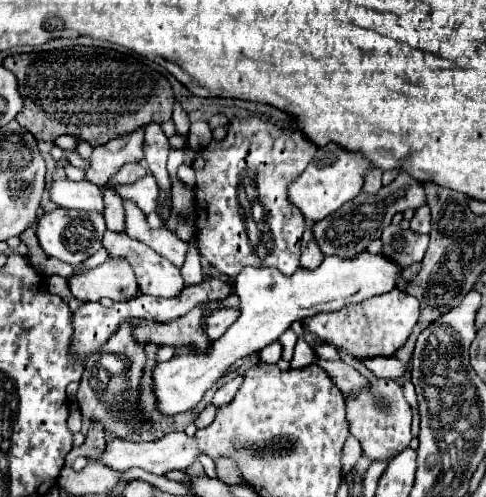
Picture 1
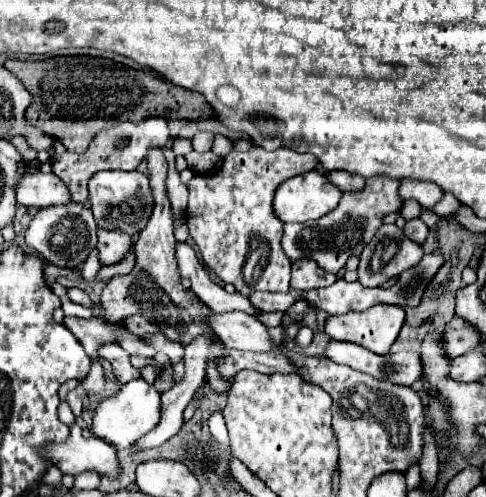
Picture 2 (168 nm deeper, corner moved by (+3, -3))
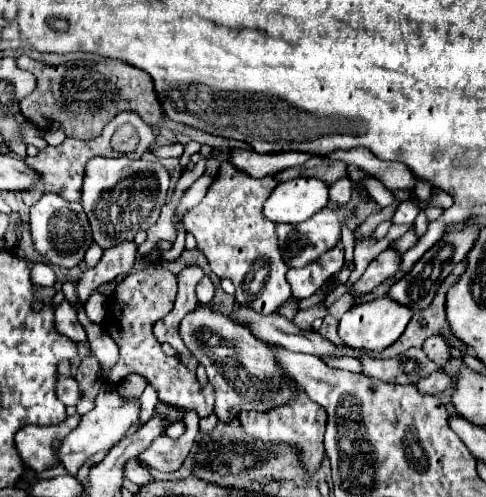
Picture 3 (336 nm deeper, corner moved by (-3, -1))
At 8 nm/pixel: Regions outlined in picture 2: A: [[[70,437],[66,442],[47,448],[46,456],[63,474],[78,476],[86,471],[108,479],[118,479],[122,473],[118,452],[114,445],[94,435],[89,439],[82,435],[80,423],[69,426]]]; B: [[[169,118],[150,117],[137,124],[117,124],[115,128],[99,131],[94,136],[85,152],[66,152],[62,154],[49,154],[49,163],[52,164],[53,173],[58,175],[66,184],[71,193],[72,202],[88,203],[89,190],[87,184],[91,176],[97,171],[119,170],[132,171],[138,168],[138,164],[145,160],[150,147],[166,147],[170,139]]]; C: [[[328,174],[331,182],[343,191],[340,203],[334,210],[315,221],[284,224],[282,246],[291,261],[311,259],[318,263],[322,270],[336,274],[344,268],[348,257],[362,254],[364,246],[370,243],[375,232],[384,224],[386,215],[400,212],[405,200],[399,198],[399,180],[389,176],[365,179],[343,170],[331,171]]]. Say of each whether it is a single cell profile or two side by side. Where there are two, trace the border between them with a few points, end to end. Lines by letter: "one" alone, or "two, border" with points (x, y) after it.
A: one
B: one
C: two, border (367, 179), (360, 190), (343, 192)

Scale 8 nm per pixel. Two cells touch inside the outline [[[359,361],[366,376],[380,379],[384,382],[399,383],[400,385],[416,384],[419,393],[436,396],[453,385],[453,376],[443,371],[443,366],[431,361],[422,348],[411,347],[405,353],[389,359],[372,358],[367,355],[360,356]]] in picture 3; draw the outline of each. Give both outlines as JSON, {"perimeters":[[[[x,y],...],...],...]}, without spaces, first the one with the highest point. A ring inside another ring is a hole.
{"perimeters":[[[[411,347],[405,353],[389,359],[360,356],[359,361],[366,376],[400,385],[415,384],[434,372],[443,372],[443,366],[431,361],[422,348]]],[[[434,372],[416,382],[419,393],[436,396],[453,385],[453,376],[446,372]]]]}

